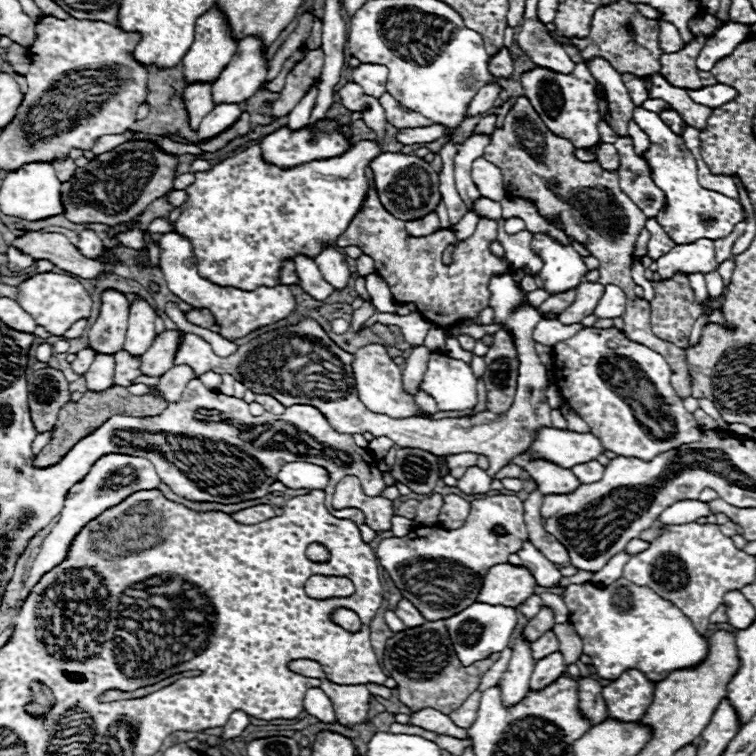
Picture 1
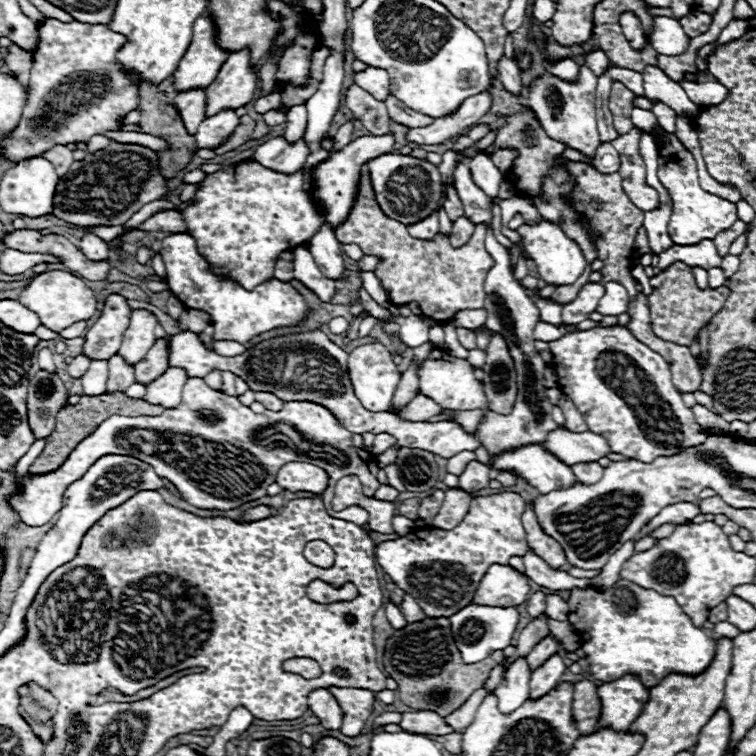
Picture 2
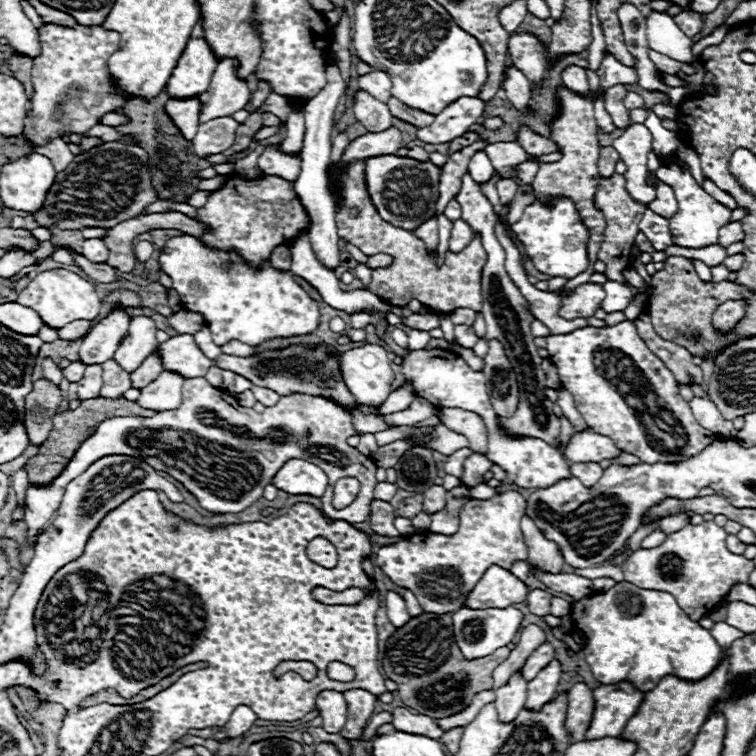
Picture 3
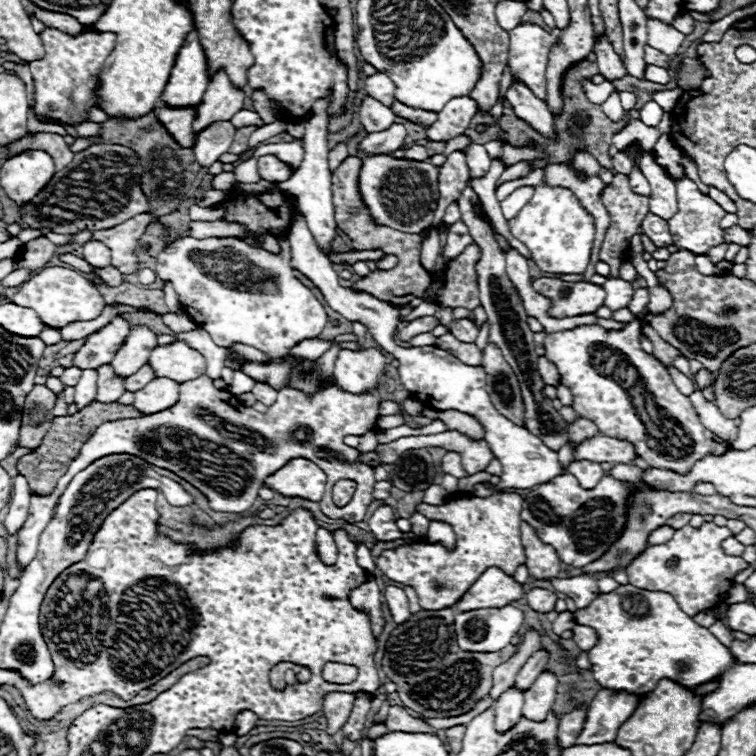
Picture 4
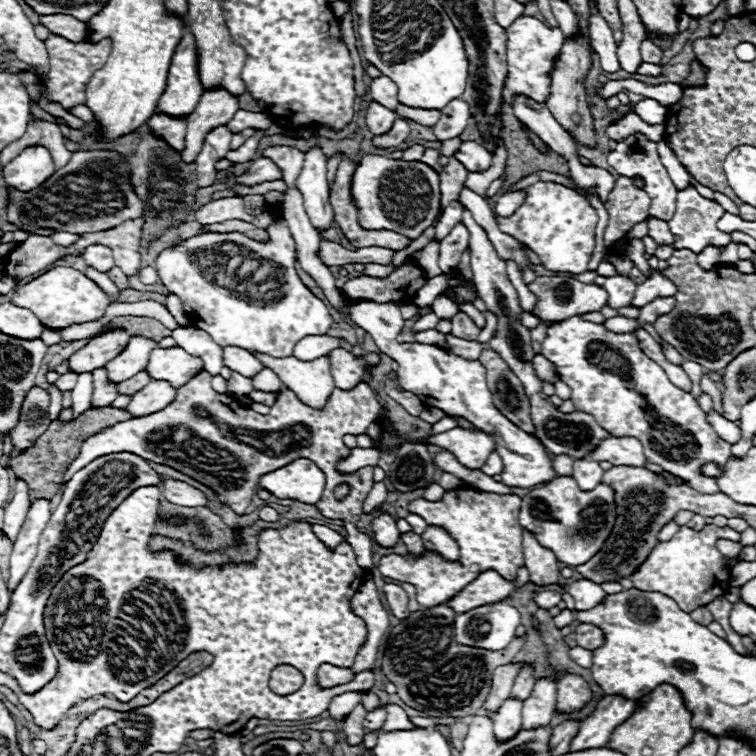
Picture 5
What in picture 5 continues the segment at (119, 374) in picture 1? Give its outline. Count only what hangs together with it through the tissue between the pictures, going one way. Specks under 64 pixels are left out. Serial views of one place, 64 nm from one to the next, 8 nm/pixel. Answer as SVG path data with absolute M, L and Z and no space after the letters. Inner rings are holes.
M98 368L92 372L92 404L90 408L110 406L112 400L118 396L116 384L106 382L106 370Z

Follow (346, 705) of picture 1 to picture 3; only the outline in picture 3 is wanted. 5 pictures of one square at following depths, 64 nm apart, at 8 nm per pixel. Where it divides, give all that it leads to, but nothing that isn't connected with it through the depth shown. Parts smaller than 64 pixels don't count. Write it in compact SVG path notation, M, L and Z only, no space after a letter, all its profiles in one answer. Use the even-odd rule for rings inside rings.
M362 689L348 690L343 694L348 702L348 718L342 734L348 734L348 740L356 740L362 736L362 730L373 713L376 696Z

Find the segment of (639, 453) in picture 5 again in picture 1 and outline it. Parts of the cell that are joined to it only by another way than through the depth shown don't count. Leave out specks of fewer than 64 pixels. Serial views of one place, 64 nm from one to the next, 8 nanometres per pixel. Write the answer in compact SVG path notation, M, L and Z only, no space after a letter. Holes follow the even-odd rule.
M542 428L530 450L538 458L546 458L564 468L596 460L600 454L606 452L600 438L592 432L578 434L572 430L558 428Z

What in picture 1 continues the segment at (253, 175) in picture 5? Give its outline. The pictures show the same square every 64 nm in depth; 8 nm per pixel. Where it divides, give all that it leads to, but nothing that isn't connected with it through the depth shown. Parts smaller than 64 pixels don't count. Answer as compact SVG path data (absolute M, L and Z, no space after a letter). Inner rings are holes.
M326 120L318 130L310 132L310 128L304 128L300 132L290 132L288 128L280 128L276 130L274 134L266 136L260 146L262 146L262 158L266 158L266 162L274 164L274 166L282 166L282 168L288 168L288 166L300 166L300 164L306 164L306 162L312 162L312 160L326 160L330 156L338 156L342 154L352 142L346 142L344 136L338 134L336 130L336 122L332 120Z

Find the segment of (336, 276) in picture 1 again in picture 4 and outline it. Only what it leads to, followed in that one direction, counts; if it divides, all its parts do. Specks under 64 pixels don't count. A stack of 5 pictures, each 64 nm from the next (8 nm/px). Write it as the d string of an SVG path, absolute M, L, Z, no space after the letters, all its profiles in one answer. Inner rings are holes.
M318 100L314 104L314 114L306 118L306 134L304 134L304 160L300 170L286 182L276 182L276 186L284 194L296 194L300 202L300 210L308 220L308 228L312 230L318 246L322 250L330 248L330 240L336 234L336 220L334 220L334 206L332 206L332 192L330 192L330 170L328 170L328 116L326 116L328 100Z

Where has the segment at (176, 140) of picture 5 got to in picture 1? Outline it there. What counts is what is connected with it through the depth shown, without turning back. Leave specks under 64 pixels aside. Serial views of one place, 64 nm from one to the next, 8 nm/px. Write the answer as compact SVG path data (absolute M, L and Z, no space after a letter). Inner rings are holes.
M196 82L186 88L186 94L182 94L182 102L186 102L188 122L190 128L196 130L202 122L202 118L212 110L212 82Z

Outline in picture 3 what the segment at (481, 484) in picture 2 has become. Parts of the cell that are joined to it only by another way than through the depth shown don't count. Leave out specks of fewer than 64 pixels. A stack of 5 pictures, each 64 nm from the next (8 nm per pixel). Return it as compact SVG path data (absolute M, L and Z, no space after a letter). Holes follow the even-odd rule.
M472 452L470 458L466 458L464 462L464 474L462 474L462 482L466 482L468 486L476 486L480 484L480 476L484 472L488 472L492 466L492 462L488 460L488 456Z

